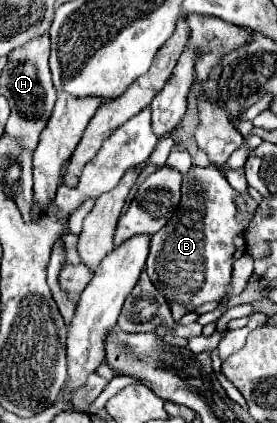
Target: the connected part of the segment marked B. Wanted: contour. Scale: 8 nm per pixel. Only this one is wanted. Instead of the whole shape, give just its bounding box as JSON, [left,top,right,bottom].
[146,167,256,321]

